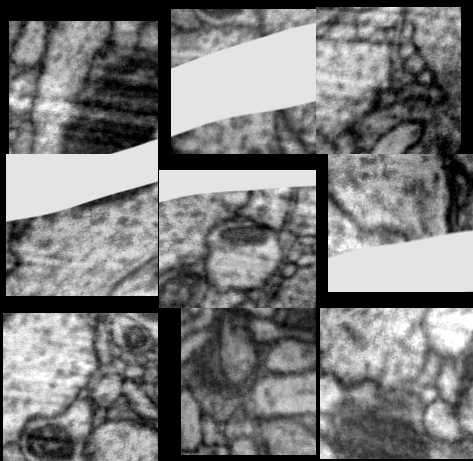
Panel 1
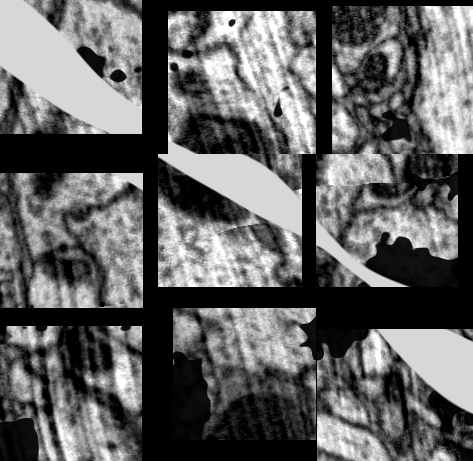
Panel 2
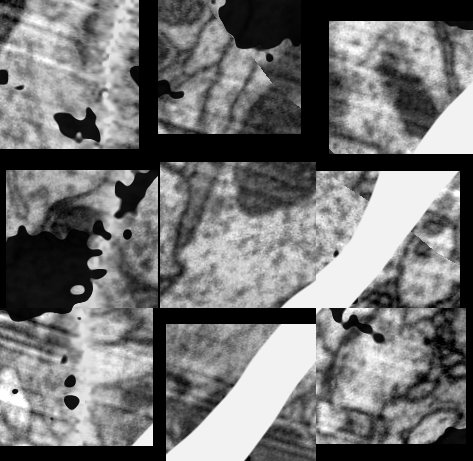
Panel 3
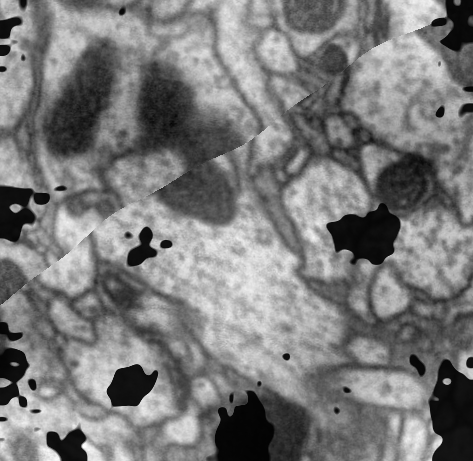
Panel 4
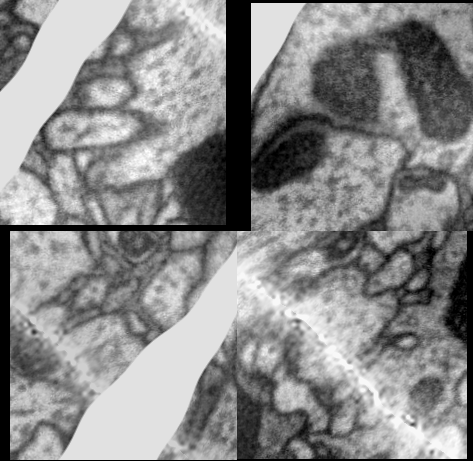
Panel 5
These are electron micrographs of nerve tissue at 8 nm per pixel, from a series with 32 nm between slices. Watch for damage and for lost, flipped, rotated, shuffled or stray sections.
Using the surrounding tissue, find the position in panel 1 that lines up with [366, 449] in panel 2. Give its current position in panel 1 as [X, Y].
[268, 396]

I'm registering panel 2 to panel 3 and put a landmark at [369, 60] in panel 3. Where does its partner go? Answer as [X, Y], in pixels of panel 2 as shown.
[119, 54]

